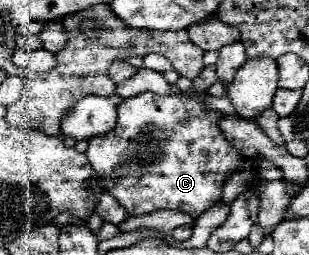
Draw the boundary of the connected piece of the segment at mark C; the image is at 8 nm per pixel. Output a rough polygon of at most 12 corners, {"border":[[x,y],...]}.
{"border":[[144,92],[90,138],[132,216],[198,218],[244,162],[204,94]]}

